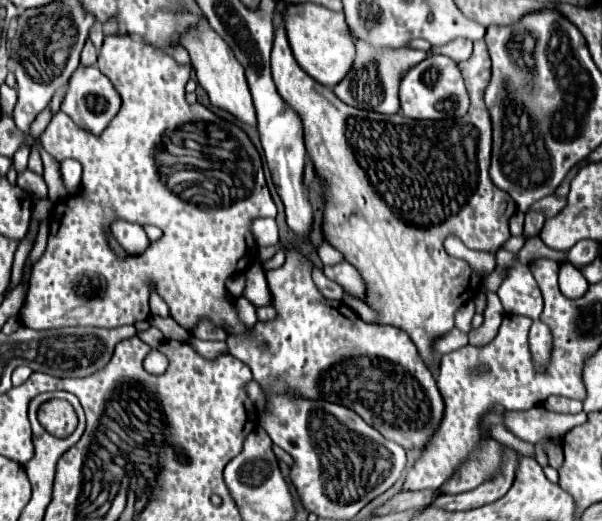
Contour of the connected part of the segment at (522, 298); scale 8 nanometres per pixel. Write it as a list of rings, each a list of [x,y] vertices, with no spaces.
[[[500,247],[500,251],[496,251],[496,267],[504,269],[504,279],[498,289],[504,311],[538,319],[542,313],[542,293],[530,265],[522,263],[516,253]]]

